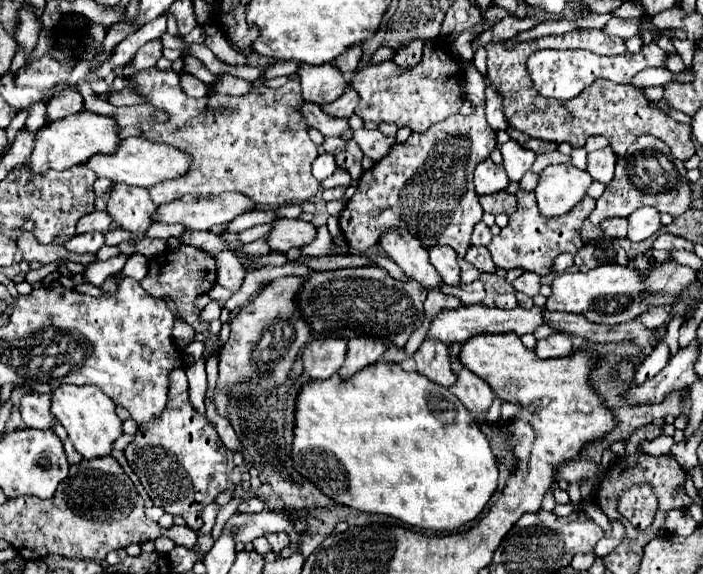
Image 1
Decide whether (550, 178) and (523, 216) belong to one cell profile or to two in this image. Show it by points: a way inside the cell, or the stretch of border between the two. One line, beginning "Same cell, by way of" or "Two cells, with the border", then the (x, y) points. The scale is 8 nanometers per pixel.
Two cells, with the border (535, 191), (541, 214), (549, 218), (564, 216), (587, 195)

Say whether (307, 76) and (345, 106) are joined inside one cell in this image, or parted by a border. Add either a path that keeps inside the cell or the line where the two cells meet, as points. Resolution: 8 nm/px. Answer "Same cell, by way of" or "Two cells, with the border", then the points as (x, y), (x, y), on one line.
Two cells, with the border (322, 107), (340, 98), (350, 83)

